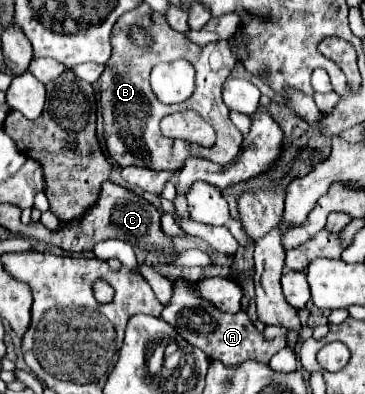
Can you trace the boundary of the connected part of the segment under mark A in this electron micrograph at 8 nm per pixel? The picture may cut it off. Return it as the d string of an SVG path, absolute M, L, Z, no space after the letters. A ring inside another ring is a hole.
M175 279L173 283L173 297L169 299L167 307L163 307L161 319L167 321L175 331L193 347L199 347L209 359L219 359L223 365L239 365L247 359L259 359L261 363L267 363L279 349L285 347L285 337L265 339L261 331L253 325L249 315L245 311L239 311L235 315L225 313L217 309L211 301L203 299L195 291L195 283L189 279Z

